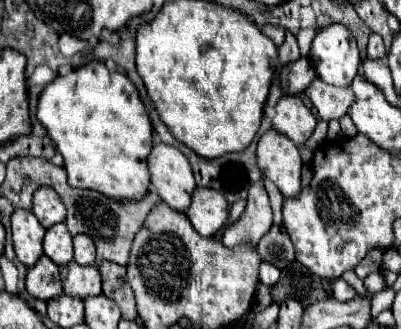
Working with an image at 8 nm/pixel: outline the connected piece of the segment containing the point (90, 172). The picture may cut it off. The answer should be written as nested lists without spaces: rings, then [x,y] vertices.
[[[90,62],[66,76],[56,76],[40,94],[38,120],[62,154],[72,188],[96,190],[114,200],[142,200],[148,194],[146,162],[154,128],[126,74],[108,72],[104,62]]]

